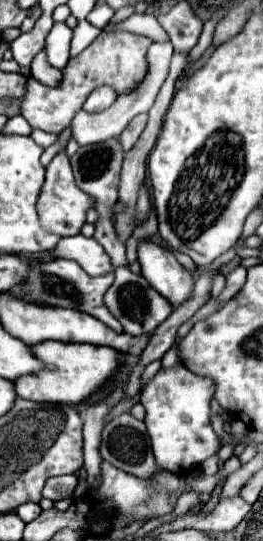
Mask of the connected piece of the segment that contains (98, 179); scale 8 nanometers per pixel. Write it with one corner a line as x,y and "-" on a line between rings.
107,139
103,143
97,145
87,145
87,147
79,147
79,151
71,157
71,167
73,167
73,175
75,181
79,185
81,191
85,191
91,199
93,199
93,209
99,213
99,219
95,223
95,241
103,245
103,249
107,251
107,255
111,257
113,265
127,265
125,259
125,245
119,243
113,223
111,223
111,213
113,213
113,205
117,203
117,183
119,183
119,171
121,171
121,161
123,161
123,149
119,145
117,139

